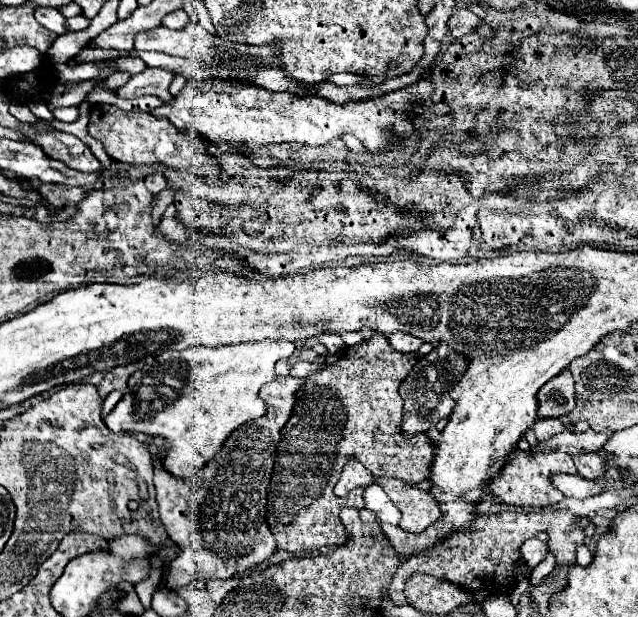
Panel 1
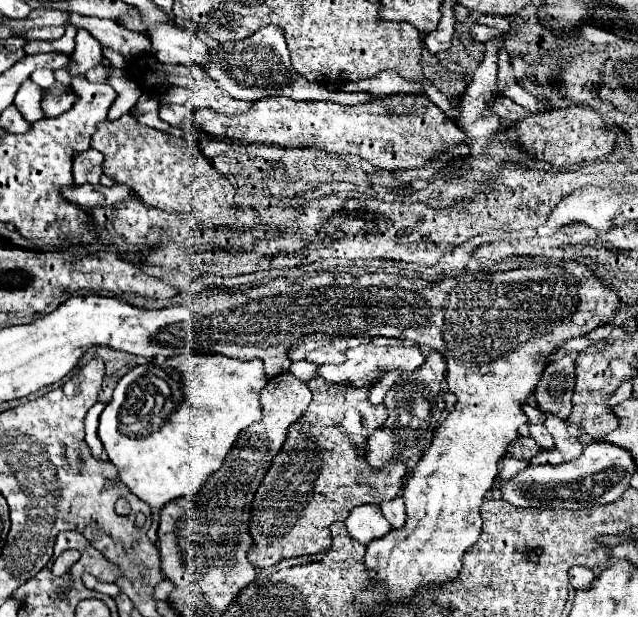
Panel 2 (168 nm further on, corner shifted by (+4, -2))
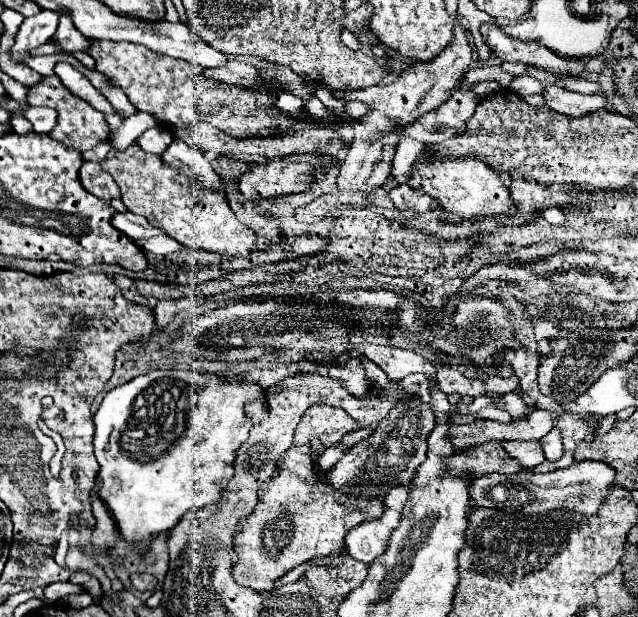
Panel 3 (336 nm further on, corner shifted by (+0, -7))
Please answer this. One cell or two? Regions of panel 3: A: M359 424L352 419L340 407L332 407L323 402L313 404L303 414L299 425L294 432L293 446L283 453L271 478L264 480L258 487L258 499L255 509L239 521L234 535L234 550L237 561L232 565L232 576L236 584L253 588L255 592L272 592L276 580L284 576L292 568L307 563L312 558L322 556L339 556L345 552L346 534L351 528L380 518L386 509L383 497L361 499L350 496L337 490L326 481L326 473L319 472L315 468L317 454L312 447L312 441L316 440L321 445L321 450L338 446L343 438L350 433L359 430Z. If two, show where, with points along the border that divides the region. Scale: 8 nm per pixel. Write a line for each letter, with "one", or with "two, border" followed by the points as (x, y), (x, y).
A: one

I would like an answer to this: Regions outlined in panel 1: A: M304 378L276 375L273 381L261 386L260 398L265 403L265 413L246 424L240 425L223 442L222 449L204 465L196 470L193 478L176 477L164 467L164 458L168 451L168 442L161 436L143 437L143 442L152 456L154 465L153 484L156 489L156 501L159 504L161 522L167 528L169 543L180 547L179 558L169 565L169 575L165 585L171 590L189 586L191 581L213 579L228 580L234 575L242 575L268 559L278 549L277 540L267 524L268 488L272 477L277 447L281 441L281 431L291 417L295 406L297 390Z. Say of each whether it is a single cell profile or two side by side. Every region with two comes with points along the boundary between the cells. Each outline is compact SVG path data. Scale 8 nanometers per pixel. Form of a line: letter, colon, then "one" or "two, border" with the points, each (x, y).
A: one

